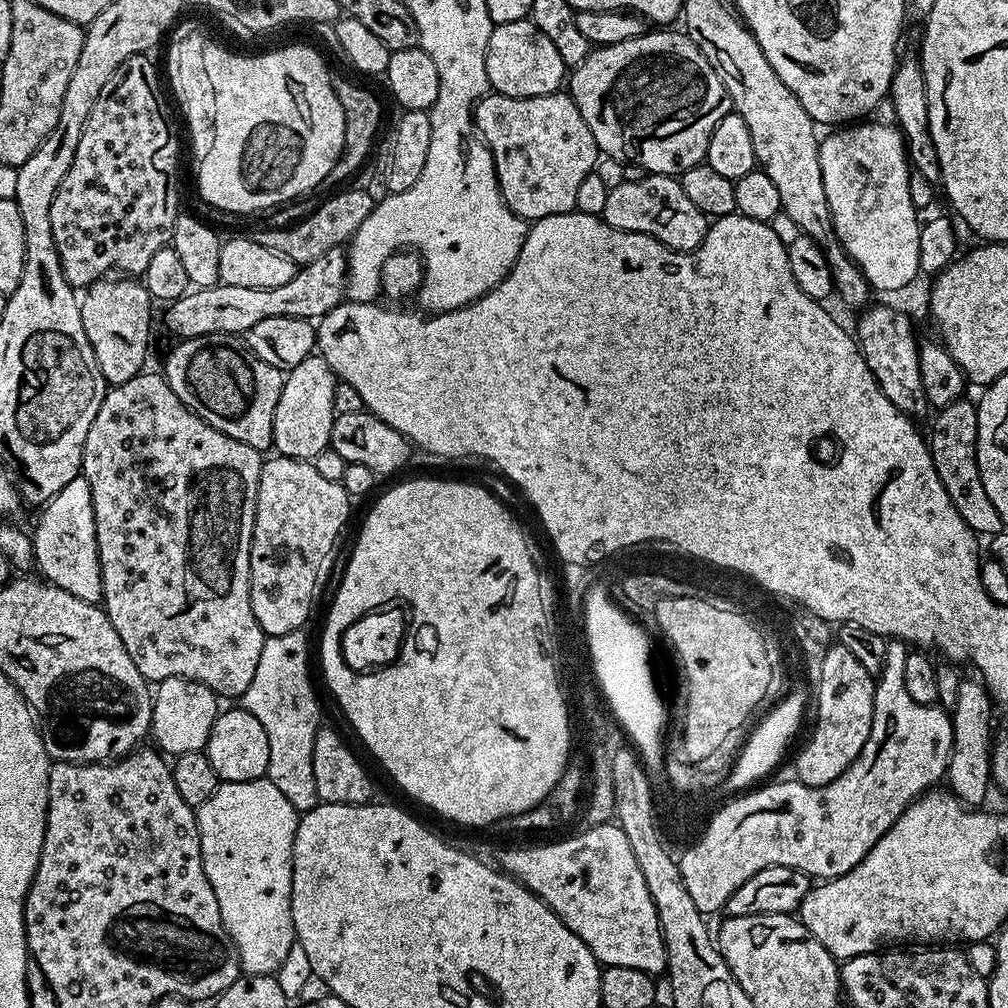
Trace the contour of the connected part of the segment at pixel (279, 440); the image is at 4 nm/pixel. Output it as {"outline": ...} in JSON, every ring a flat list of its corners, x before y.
{"outline":[[319,354,308,356,298,366,287,369,284,389,274,410,272,448,279,455,295,460,311,461,332,443,332,424,338,415,334,406,334,390,338,377]]}

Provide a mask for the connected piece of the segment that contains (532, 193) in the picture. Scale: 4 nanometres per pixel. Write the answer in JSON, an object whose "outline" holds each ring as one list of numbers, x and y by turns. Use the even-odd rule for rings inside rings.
{"outline":[[567,91,551,92,534,98,510,98,500,92,492,92,477,102,474,109,476,130,490,150,496,167,496,177,502,198,514,214,535,222,558,214,566,214,576,207,578,186,593,172,598,149,586,118,578,110]]}

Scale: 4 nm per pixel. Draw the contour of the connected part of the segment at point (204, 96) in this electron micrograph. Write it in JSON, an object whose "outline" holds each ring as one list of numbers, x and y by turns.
{"outline":[[175,32,171,33,172,41,170,41,171,36,167,41,169,44,166,80,170,85,171,95,174,100,174,95,176,95,176,100,180,103,180,112,184,115,185,122,188,123,188,132,192,135,193,159,199,160,211,153,217,119,215,84,212,84,211,77,208,76,207,63,204,59,208,42,200,32]]}

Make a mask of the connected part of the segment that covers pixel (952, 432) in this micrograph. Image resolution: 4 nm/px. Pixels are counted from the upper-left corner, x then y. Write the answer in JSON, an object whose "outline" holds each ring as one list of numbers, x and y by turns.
{"outline":[[961,398,939,409,935,415,931,417,932,429,926,432,926,443,932,452,934,470,938,470,938,478,942,478,942,486,946,486,950,502,954,502,954,510,958,510,962,522,966,522,966,526,970,526,981,537,991,538,997,532,1005,531,1002,514,994,510,994,502,990,502,986,486,982,486,982,474,978,470,976,404,968,401,968,398]]}

